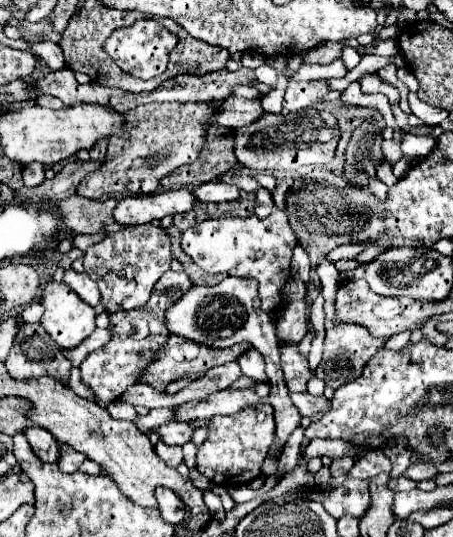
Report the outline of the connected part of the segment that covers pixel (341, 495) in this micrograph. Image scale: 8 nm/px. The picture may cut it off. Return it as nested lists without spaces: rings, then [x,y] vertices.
[[[347,479],[341,487],[333,489],[331,493],[309,491],[309,499],[319,501],[325,507],[325,511],[335,519],[343,515],[361,517],[371,505],[369,485],[363,479]]]

